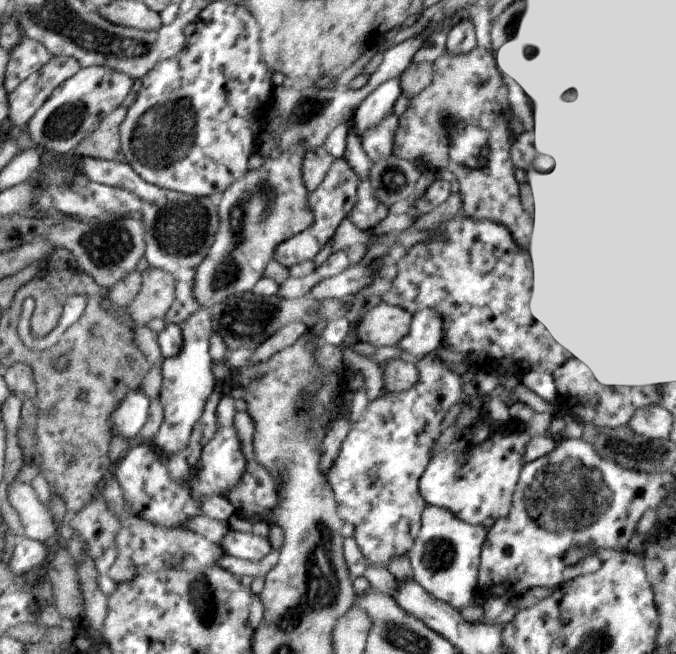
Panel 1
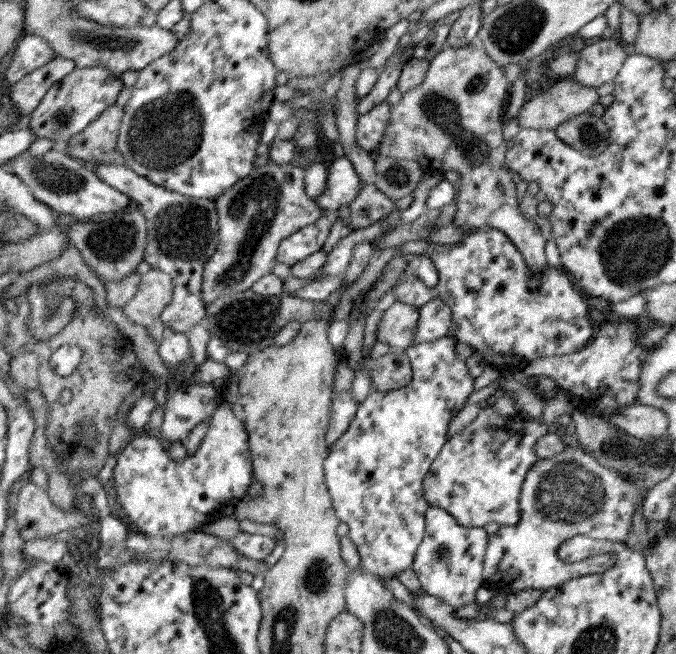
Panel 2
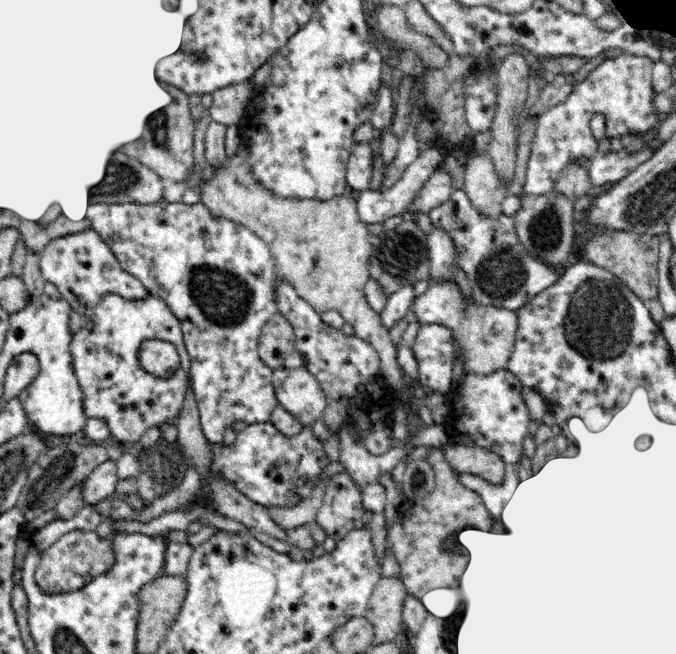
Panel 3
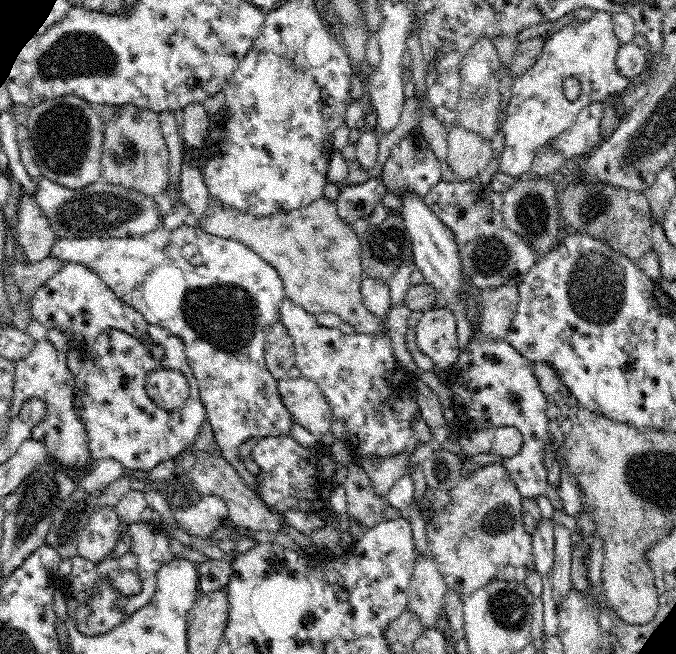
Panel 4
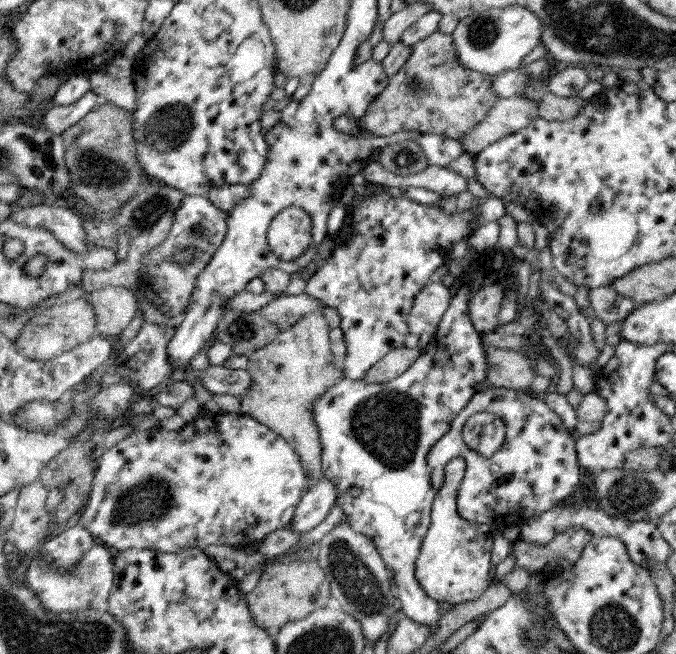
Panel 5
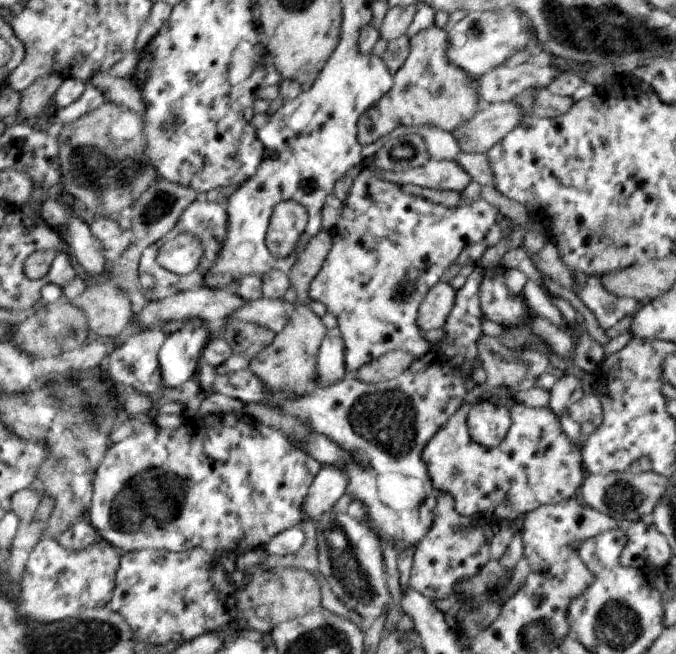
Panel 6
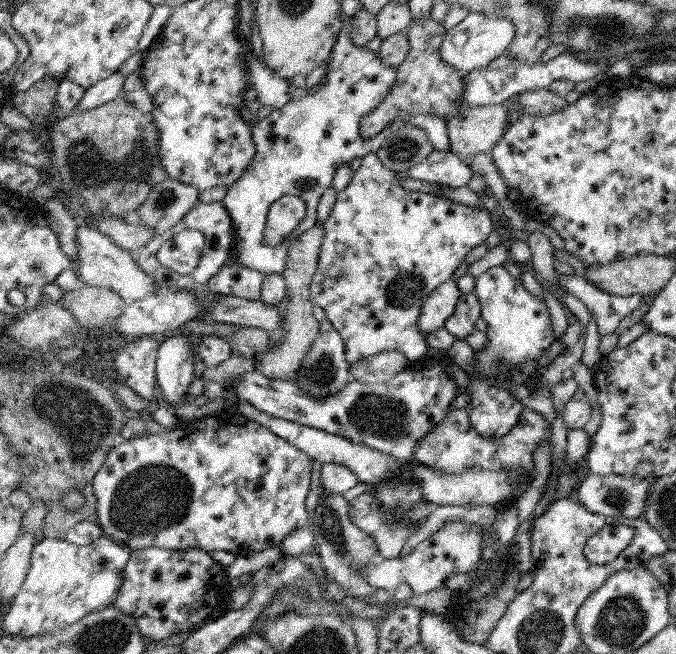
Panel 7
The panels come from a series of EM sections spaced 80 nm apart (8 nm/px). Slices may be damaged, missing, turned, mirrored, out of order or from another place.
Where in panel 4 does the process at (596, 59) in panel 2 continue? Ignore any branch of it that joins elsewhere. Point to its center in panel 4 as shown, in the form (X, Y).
(428, 653)

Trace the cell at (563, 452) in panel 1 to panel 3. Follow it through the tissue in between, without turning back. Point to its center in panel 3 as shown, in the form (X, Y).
(53, 401)

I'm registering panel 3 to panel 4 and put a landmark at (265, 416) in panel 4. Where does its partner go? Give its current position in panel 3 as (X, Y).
(253, 405)

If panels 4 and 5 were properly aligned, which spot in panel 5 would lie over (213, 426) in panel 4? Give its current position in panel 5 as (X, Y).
(487, 382)

